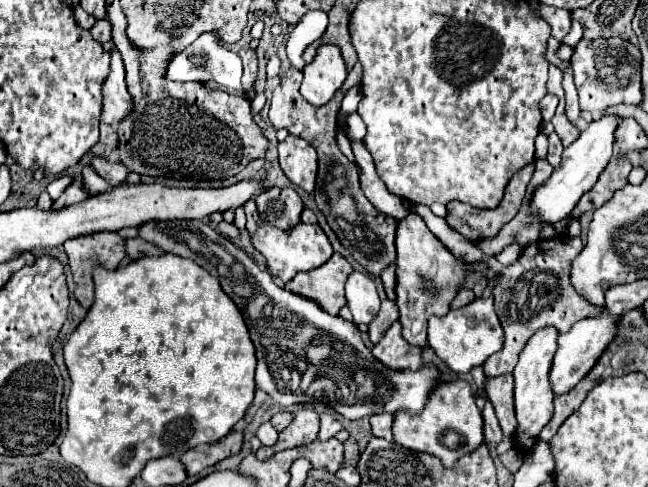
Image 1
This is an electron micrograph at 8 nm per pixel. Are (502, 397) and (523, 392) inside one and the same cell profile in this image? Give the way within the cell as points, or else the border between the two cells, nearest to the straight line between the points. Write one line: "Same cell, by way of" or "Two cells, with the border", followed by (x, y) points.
Two cells, with the border (512, 374), (515, 379), (513, 396), (515, 401), (516, 417), (518, 420), (517, 431), (515, 432), (514, 438)

